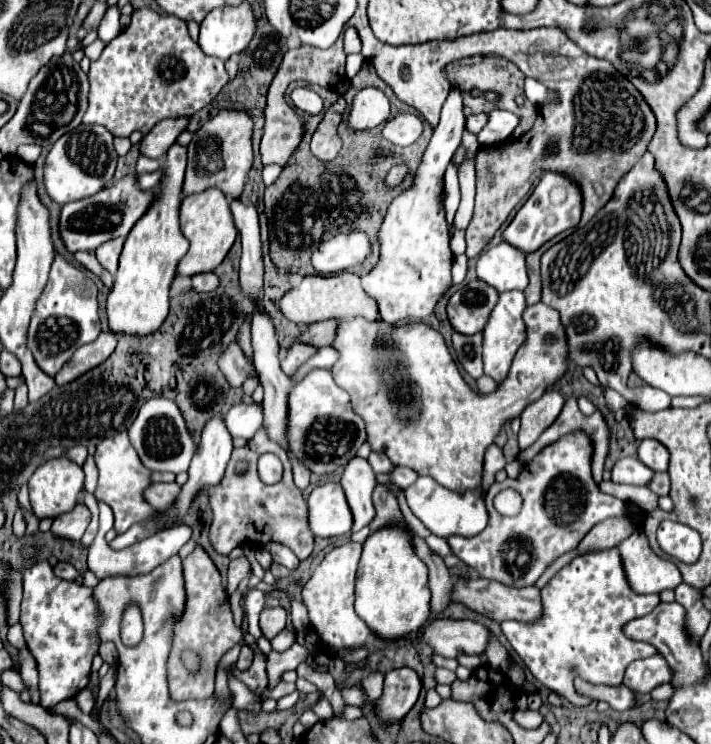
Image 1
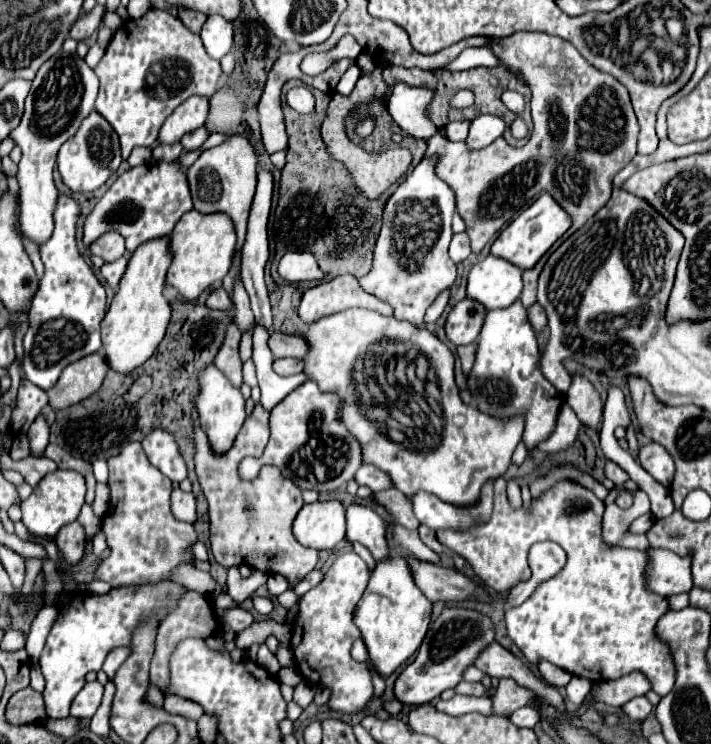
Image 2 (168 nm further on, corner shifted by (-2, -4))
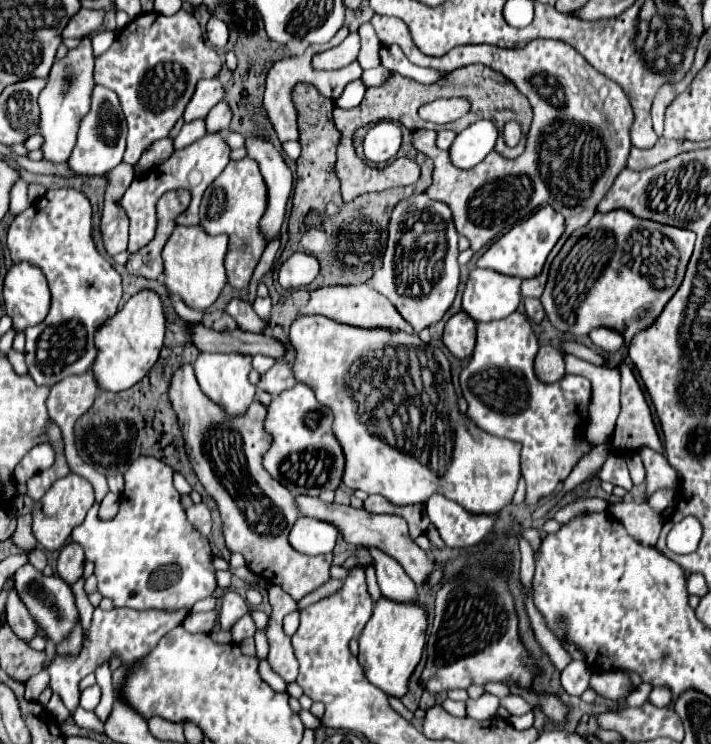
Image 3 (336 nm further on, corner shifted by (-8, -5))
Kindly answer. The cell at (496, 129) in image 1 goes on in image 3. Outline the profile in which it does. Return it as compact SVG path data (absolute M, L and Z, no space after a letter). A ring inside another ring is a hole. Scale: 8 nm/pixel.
M477 121L461 131L449 147L449 157L455 167L469 169L481 163L495 147L497 127L491 121Z

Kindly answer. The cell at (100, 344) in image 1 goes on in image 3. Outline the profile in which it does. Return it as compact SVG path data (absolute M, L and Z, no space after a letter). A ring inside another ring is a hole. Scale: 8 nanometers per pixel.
M87 371L83 375L77 375L77 377L67 377L65 381L59 381L57 385L51 387L51 393L47 397L47 411L49 411L49 417L53 423L59 425L61 433L63 433L63 443L65 443L65 457L67 457L67 463L69 463L69 469L71 473L77 473L81 477L85 477L93 487L95 487L95 497L97 497L97 503L103 501L103 497L109 493L109 487L107 487L107 479L97 473L95 469L91 469L89 465L85 465L75 449L75 433L73 433L73 427L75 427L75 421L87 413L87 409L93 405L95 401L95 395L97 395L99 387L95 385L95 379L93 379L93 373Z

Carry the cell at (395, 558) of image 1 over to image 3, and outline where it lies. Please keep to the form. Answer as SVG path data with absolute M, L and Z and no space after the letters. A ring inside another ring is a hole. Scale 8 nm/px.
M381 597L375 603L373 617L365 625L359 637L359 665L365 671L365 677L385 691L389 697L403 697L409 691L409 679L421 659L425 647L427 615L421 603L395 603Z

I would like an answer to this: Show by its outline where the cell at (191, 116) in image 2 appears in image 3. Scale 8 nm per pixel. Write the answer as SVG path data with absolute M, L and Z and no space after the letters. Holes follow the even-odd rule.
M217 77L213 79L201 79L197 83L197 89L193 93L193 99L189 101L187 109L185 109L185 123L193 121L193 119L199 119L199 117L207 117L207 113L211 111L213 105L217 105L225 95L225 89L223 85L219 83Z

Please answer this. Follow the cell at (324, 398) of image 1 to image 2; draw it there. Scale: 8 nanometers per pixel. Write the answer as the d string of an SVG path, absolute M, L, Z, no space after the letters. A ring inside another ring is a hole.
M313 380L303 382L271 410L271 438L261 462L277 466L283 476L291 478L301 490L331 492L349 482L363 464L363 452L359 440L355 440L343 420L339 420L341 408L341 396L321 392Z

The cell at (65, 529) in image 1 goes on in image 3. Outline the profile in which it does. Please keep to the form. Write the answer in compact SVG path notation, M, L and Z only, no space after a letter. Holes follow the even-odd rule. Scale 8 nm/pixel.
M67 543L61 549L61 555L57 559L57 573L59 573L59 577L67 585L73 585L83 575L83 565L85 565L85 555L83 555L81 545Z

